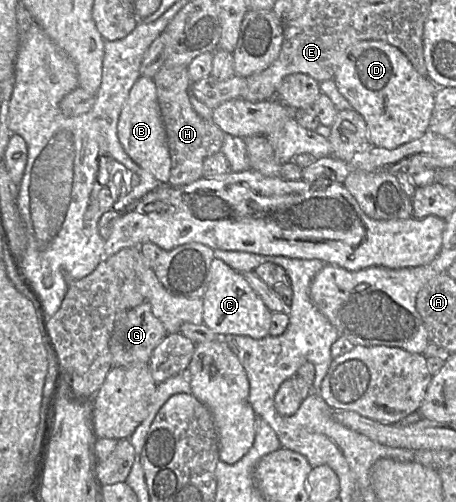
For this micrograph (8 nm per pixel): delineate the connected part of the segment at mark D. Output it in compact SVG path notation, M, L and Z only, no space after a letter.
M380 40L360 41L344 54L333 80L364 118L371 146L395 149L429 131L438 87L420 75L399 48Z

